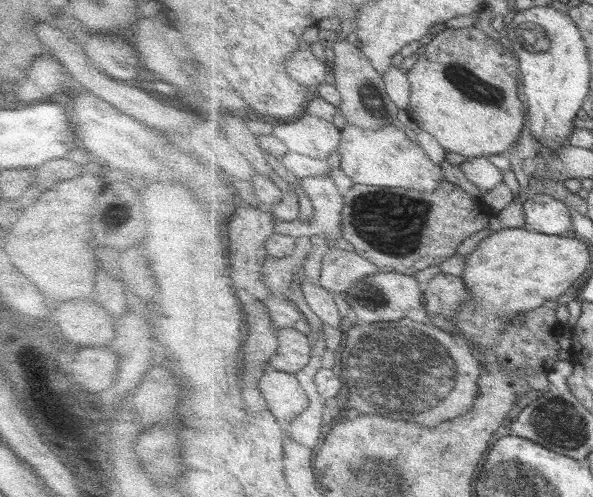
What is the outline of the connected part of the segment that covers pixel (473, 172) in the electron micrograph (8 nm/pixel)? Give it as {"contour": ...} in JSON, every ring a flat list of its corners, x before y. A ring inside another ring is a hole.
{"contour":[[487,157,467,159,460,167,465,176,483,192,505,182,505,170,497,168]]}

